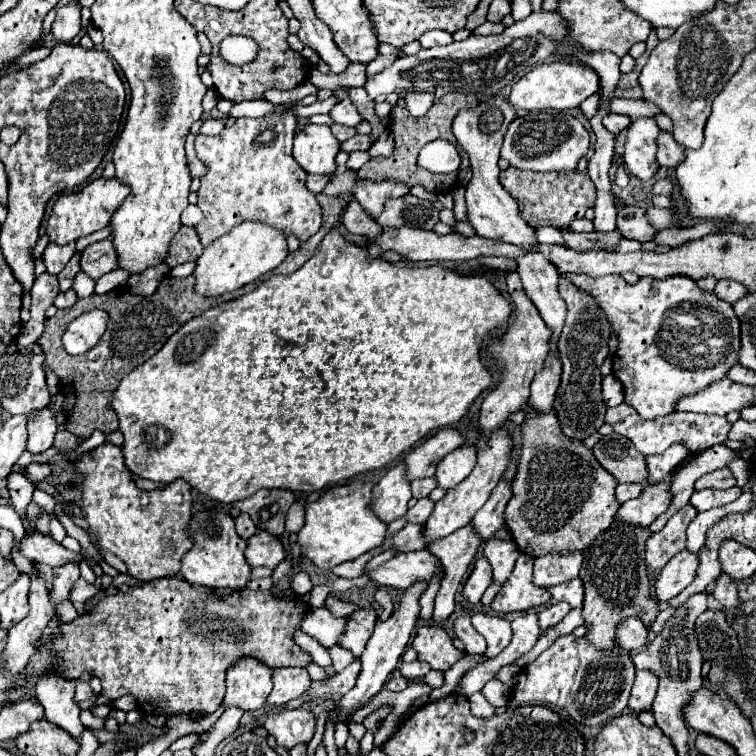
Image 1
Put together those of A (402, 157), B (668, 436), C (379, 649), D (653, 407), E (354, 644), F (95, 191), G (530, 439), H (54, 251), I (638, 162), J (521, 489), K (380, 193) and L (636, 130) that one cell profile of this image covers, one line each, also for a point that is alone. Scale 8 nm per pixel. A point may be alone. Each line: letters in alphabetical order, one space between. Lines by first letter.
A
B
C
D
E
F
G J
H
I L
K

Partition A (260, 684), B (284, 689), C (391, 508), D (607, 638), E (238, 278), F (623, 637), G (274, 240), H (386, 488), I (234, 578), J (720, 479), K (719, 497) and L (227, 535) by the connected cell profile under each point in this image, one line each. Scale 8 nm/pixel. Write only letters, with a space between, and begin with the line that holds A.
A
B
C H
D
E G
F
I L
J
K

